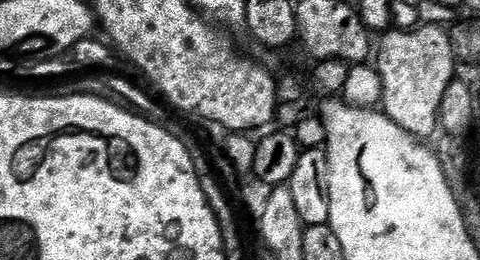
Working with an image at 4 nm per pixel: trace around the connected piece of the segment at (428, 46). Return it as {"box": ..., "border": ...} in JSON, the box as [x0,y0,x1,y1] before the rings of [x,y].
{"box":[376,25,456,140],"border":[[[419,25],[413,30],[387,30],[379,39],[382,40],[376,43],[376,70],[382,82],[380,110],[409,135],[429,140],[429,135],[440,127],[438,110],[444,91],[456,79],[449,30],[442,25]]]}

